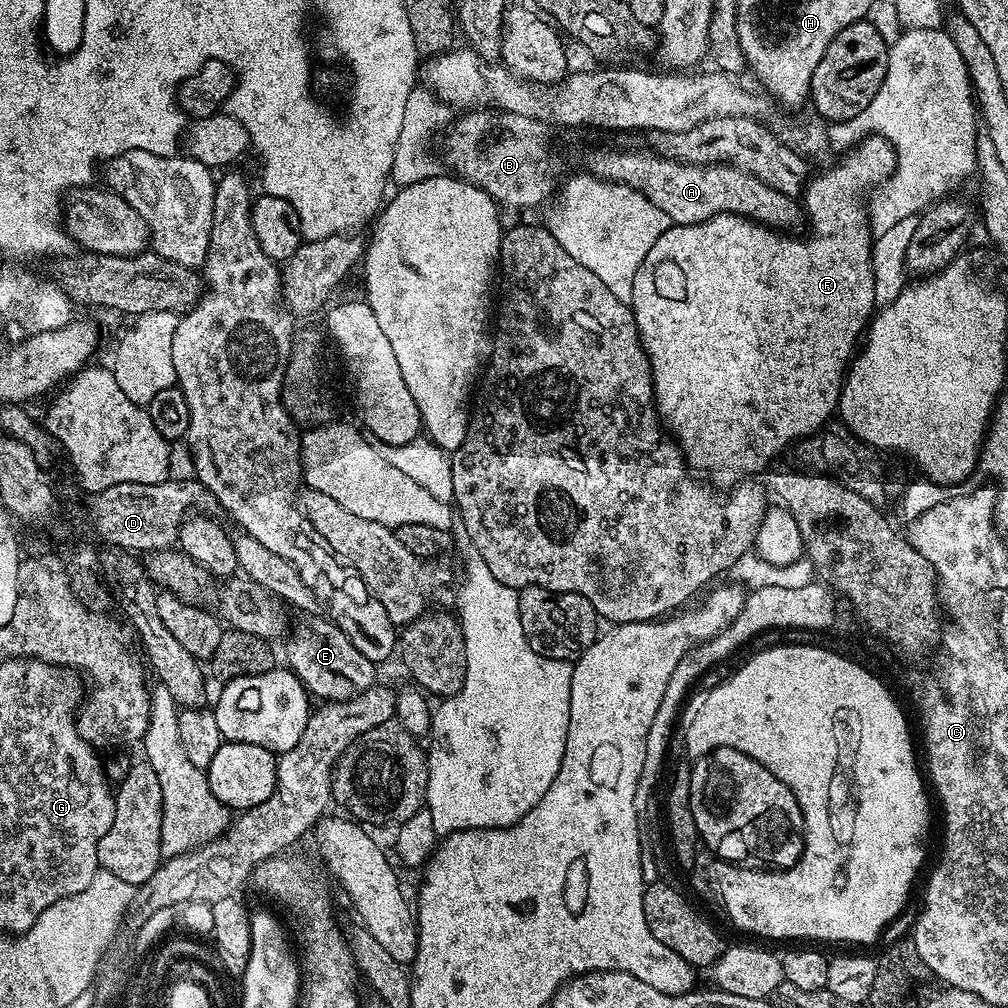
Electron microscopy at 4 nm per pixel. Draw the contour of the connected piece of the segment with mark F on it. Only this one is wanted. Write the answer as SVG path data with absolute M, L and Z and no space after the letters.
M867 136L867 138L860 141L855 148L849 148L847 152L843 153L839 158L836 158L836 161L832 164L832 168L826 169L825 172L818 173L817 176L815 173L815 175L809 179L802 193L802 208L803 211L807 213L806 220L812 223L812 229L809 230L808 236L781 234L777 229L769 228L767 224L758 224L746 219L744 216L735 216L729 212L719 212L714 218L710 218L706 222L698 222L697 224L672 224L660 235L658 242L654 242L654 246L650 246L650 251L646 254L646 258L642 258L642 266L638 266L638 274L634 274L634 290L632 291L630 307L636 319L636 329L640 335L640 341L646 350L648 361L652 364L652 383L656 390L656 411L660 413L661 421L670 429L671 435L678 441L680 451L683 452L684 459L687 460L689 469L695 470L697 473L713 472L714 475L721 476L724 480L732 480L728 482L739 482L745 478L751 477L753 474L760 474L756 472L762 471L761 473L763 473L765 469L769 467L767 464L770 463L791 440L793 440L793 442L799 442L807 437L814 436L833 419L834 413L837 411L840 403L840 390L844 386L846 369L849 367L850 361L854 356L854 349L857 347L862 333L867 329L874 315L874 309L877 307L876 295L874 294L874 282L876 279L874 278L874 270L872 269L872 241L874 237L872 228L868 224L868 209L866 207L865 197L877 186L883 184L895 169L896 152L892 149L892 143L881 136Z

